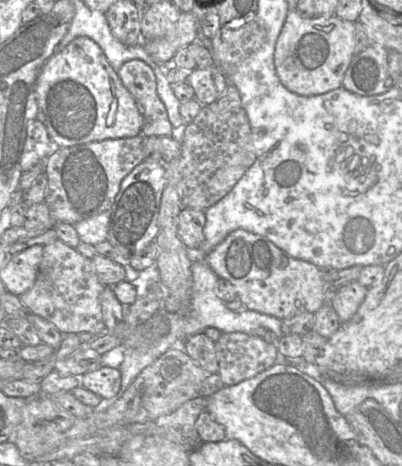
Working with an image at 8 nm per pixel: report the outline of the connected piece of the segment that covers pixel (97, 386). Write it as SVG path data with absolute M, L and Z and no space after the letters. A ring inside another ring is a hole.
M101 366L78 378L82 387L100 396L104 404L112 402L121 388L121 374L115 368Z

